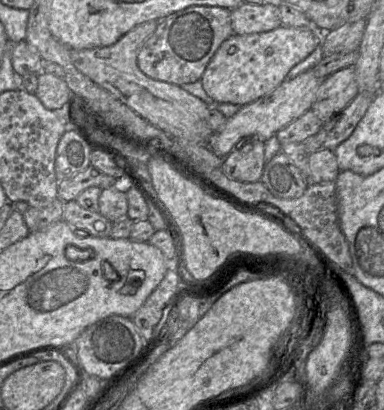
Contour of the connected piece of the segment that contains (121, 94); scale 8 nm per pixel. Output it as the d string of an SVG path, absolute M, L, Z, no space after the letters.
M156 20L138 24L110 46L82 50L70 49L71 60L82 74L168 136L208 145L208 140L214 133L207 124L209 106L181 86L154 80L138 67L138 52L146 39L154 33L157 24Z

